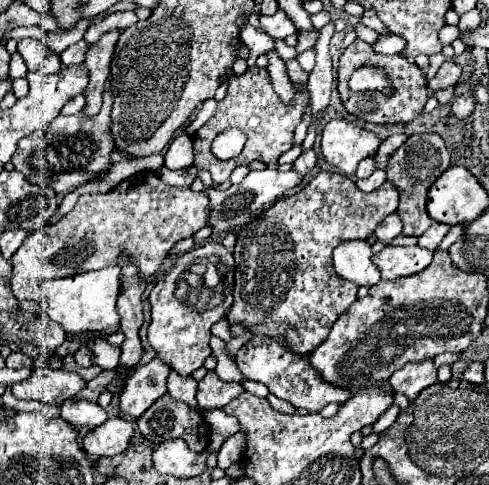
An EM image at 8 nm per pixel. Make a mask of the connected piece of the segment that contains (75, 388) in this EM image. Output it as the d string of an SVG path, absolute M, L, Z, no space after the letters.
M42 366L34 368L28 380L14 384L12 394L16 398L38 400L44 404L58 406L62 400L68 400L76 392L80 392L84 386L86 380L82 380L76 372L62 372L62 370L52 370L50 366Z

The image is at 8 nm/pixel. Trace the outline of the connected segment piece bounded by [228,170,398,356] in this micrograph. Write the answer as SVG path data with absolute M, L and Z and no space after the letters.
M320 170L300 192L294 196L280 198L274 206L270 206L264 216L246 224L238 234L234 256L236 256L236 288L234 288L234 304L228 312L230 324L242 324L254 336L268 338L284 338L284 346L294 354L306 356L314 348L320 346L322 340L330 334L336 318L346 312L354 300L358 286L340 278L334 272L332 250L346 240L366 240L374 234L376 226L398 208L398 190L384 182L374 192L362 192L356 184L340 174Z

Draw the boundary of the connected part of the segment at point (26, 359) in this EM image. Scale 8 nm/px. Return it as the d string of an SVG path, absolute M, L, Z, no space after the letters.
M12 352L8 358L6 358L6 366L8 368L32 368L34 366L34 360L22 352Z

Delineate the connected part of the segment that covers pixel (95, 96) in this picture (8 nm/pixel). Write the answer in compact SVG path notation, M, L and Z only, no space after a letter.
M110 32L106 36L102 36L96 44L90 46L88 54L86 54L86 68L88 68L88 88L84 92L86 96L86 114L94 116L100 110L102 104L102 90L104 90L104 82L108 80L110 74L110 60L112 60L112 52L114 52L114 44L118 40L120 32Z

